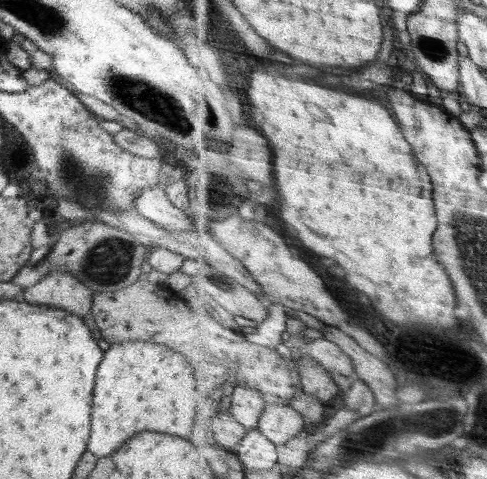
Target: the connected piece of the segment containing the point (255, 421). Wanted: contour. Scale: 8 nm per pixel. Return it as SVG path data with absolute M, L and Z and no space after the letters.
M246 385L234 386L234 389L236 389L236 393L229 394L234 395L234 397L227 399L227 405L232 405L230 407L232 413L240 423L243 423L248 428L249 433L259 429L262 416L267 407L264 393Z

